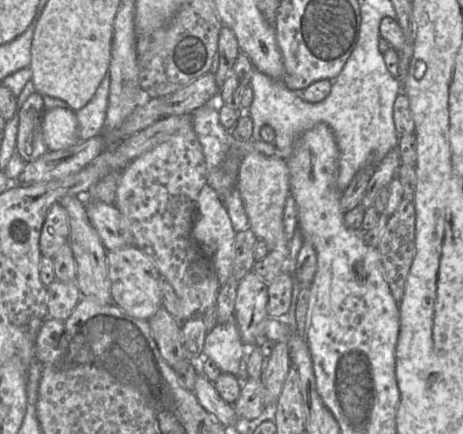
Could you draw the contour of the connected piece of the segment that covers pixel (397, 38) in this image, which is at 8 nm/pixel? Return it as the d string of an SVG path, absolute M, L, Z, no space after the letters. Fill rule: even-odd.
M390 17L382 19L379 26L379 32L380 36L385 39L399 54L397 78L401 83L403 83L409 72L413 55L413 44L410 44L406 40L398 21Z

